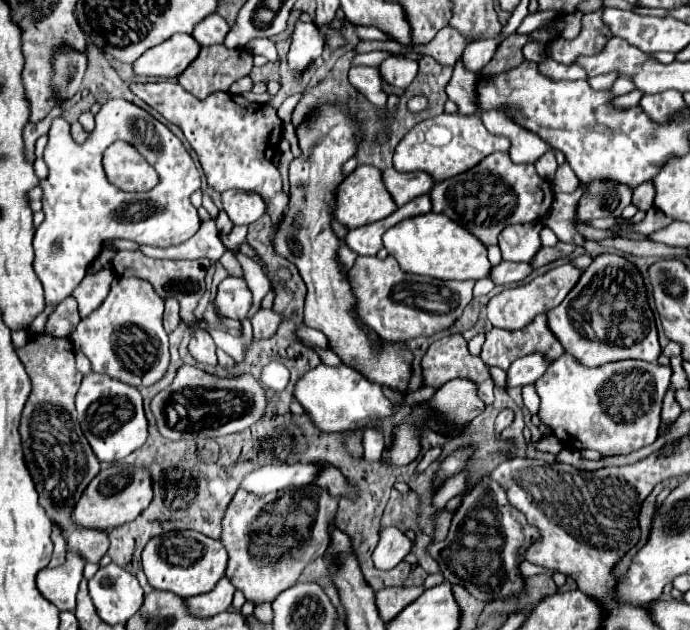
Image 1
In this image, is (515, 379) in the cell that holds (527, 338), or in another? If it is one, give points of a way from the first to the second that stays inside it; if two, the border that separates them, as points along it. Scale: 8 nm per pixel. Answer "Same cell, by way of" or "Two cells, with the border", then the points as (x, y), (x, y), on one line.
Two cells, with the border (507, 369), (519, 357), (536, 352), (544, 353), (550, 362)

